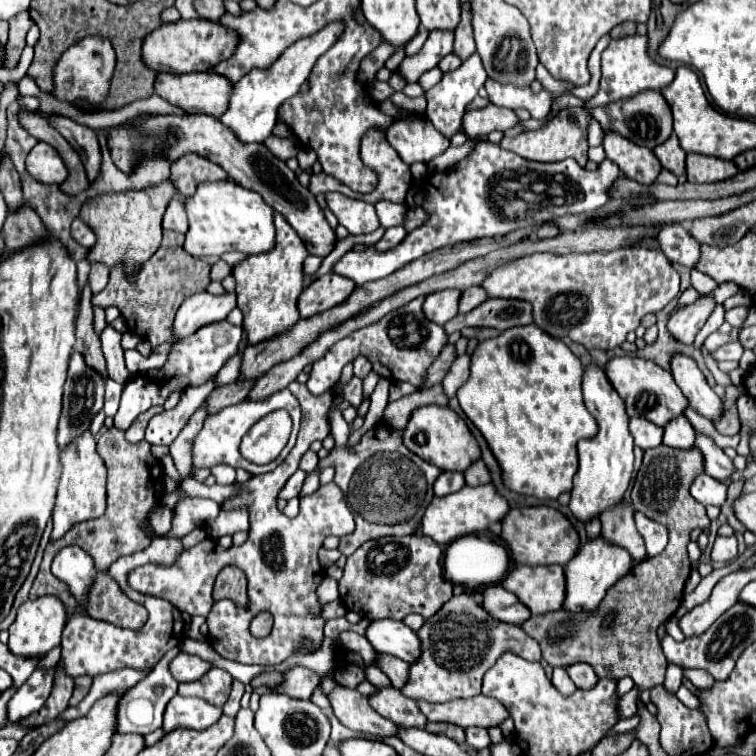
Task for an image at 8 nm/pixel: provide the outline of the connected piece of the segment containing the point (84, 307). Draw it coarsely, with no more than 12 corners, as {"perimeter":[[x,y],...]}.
{"perimeter":[[83,287],[75,351],[105,373],[101,339],[93,327],[91,287]]}

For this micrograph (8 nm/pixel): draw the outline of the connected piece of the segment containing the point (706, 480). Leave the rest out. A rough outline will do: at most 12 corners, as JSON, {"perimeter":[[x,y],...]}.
{"perimeter":[[699,475],[691,495],[705,507],[721,507],[727,499],[727,483]]}

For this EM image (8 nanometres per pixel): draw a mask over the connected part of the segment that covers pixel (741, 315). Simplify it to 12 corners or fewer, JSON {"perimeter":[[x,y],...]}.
{"perimeter":[[745,305],[725,311],[725,321],[741,329],[749,307]]}

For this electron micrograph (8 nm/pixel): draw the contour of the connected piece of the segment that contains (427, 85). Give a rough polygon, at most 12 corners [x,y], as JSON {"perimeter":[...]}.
{"perimeter":[[435,67],[427,71],[419,85],[423,91],[439,83],[443,73]]}

